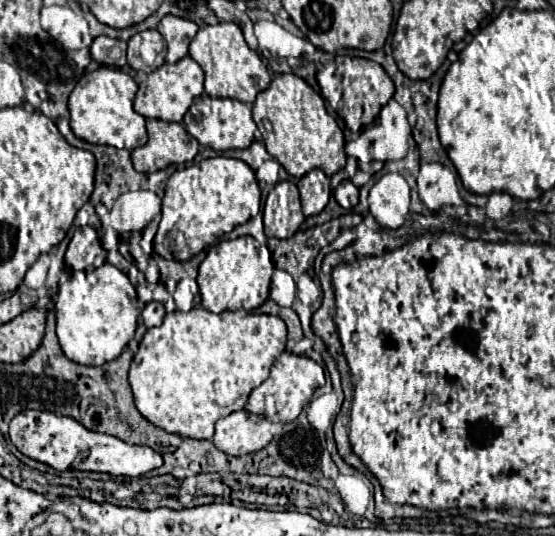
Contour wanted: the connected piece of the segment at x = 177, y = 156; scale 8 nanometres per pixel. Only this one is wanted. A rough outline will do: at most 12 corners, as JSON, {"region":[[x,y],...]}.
{"region":[[147,120],[137,172],[191,162],[199,142],[183,124]]}

